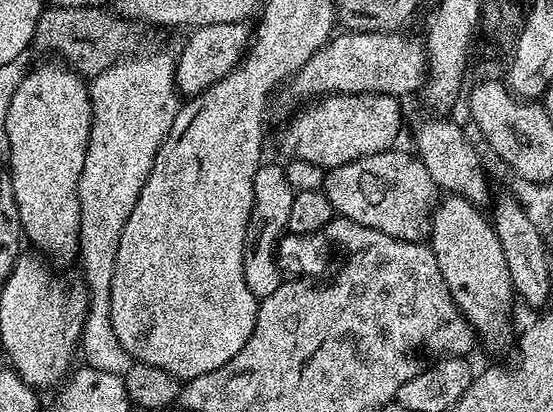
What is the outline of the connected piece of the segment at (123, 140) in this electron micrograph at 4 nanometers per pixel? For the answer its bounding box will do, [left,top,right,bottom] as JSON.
[78,50,182,377]

